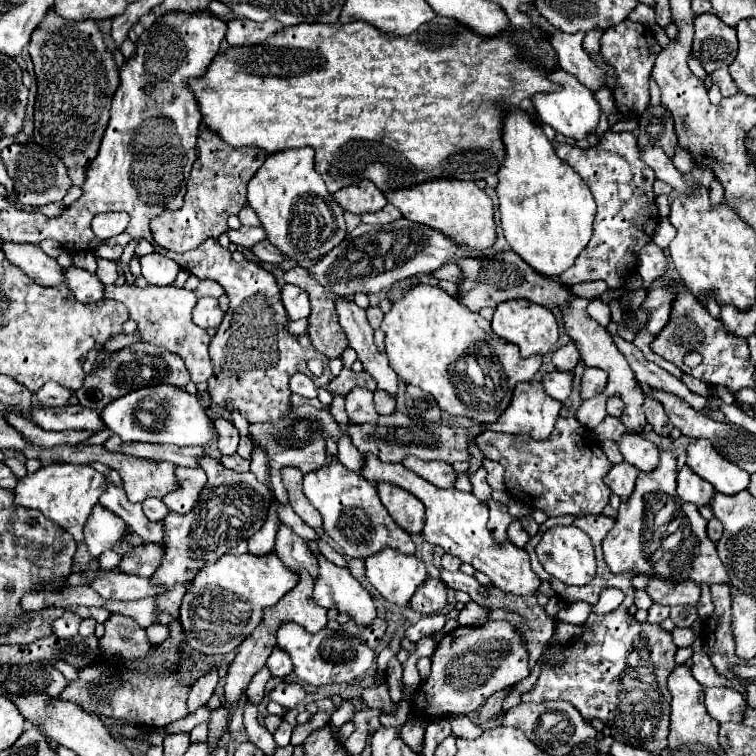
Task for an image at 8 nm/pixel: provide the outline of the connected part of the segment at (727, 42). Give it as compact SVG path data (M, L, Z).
M715 14L697 16L693 52L707 72L713 72L717 66L729 66L737 56L735 28L725 26Z

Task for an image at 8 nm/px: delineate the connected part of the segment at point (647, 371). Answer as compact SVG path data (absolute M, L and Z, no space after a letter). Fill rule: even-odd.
M611 322L605 330L611 334L613 338L613 344L617 346L617 350L627 358L631 370L635 372L635 378L639 384L647 384L649 388L661 388L661 390L671 390L673 394L685 398L693 408L697 408L699 412L703 412L705 408L705 398L693 394L687 390L687 386L679 380L679 378L673 378L669 372L661 370L659 366L655 366L653 362L647 362L641 354L641 350L631 344L631 342L625 342L623 338L617 336L617 324Z

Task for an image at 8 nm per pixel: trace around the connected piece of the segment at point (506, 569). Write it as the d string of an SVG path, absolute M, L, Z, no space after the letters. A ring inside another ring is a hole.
M373 454L365 456L365 466L361 474L373 484L373 482L393 482L411 494L415 494L423 504L425 504L425 526L423 526L423 536L429 544L441 546L447 554L457 556L461 562L471 564L475 570L483 572L489 576L491 584L517 596L529 596L535 594L539 588L539 576L531 570L529 564L529 554L523 548L513 546L511 542L497 544L493 542L489 530L487 530L487 518L489 510L487 504L479 502L471 492L459 492L455 488L441 490L435 488L433 484L425 482L423 478L417 478L411 470L407 470L403 464L385 464L379 458L373 458Z

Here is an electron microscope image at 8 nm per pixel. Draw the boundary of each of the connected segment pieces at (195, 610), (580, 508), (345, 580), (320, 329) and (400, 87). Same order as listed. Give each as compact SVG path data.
M273 552L261 558L225 554L217 562L205 564L197 570L179 610L179 622L189 646L203 654L233 652L259 626L263 610L277 604L295 588L297 580L299 576L289 572Z
M559 418L553 432L547 440L537 442L525 434L497 434L497 432L481 432L475 438L477 446L485 454L485 458L499 462L505 468L505 488L511 496L527 504L529 508L537 508L545 512L547 516L589 516L589 514L601 514L601 510L609 504L611 490L605 486L603 476L611 470L611 462L601 450L599 440L595 434L581 426L577 418Z
M317 556L319 574L315 578L313 600L323 608L337 608L339 612L351 614L359 626L369 626L375 618L373 598L369 592L351 576L347 568L339 568L325 556Z
M301 266L287 270L283 274L283 280L287 284L299 286L309 296L311 314L309 314L307 334L313 348L323 352L327 358L341 358L343 350L349 348L349 344L337 320L337 310L335 310L337 296L317 286L317 282L309 282L309 276L305 274L305 268Z
M435 16L433 22L427 22L423 26L419 26L413 34L405 36L405 38L397 38L397 36L387 36L379 30L375 30L373 26L365 24L365 22L353 22L353 24L297 24L297 26L289 26L279 30L277 34L269 36L263 44L257 46L227 46L225 50L221 50L213 62L209 64L207 72L201 78L189 78L187 84L197 100L199 112L201 112L201 122L213 130L225 144L239 148L239 146L255 146L265 150L267 154L275 154L275 152L310 146L315 150L315 170L321 175L327 184L327 190L333 194L343 186L351 186L355 182L361 180L371 180L381 192L387 190L401 190L401 188L411 188L417 184L423 184L427 180L435 180L435 178L455 178L455 180L483 180L491 174L495 174L499 170L499 164L505 158L505 148L501 142L501 122L503 122L503 110L497 106L499 102L505 102L509 106L521 108L527 114L531 114L531 118L537 122L533 104L531 104L531 96L535 92L553 92L559 90L561 86L553 84L547 80L545 76L545 66L557 66L557 58L553 54L553 48L547 42L547 36L537 44L529 32L523 32L523 42L527 44L529 52L537 58L543 60L543 66L539 66L537 62L525 60L519 52L519 48L515 48L515 44L511 42L509 36L497 36L491 40L483 40L477 38L471 30L465 30L459 22L453 22L451 18L441 18Z

